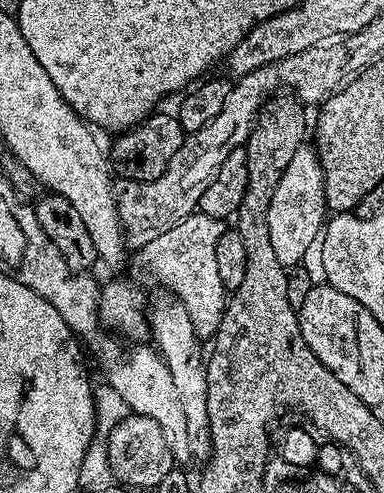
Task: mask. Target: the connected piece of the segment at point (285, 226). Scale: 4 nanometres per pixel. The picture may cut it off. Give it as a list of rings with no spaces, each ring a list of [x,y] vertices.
[[[302,144],[283,172],[279,188],[275,188],[275,196],[271,196],[271,208],[267,208],[267,232],[271,232],[271,245],[275,248],[275,256],[279,256],[281,266],[290,268],[306,261],[305,253],[312,246],[314,249],[326,218],[324,168],[318,151]]]

